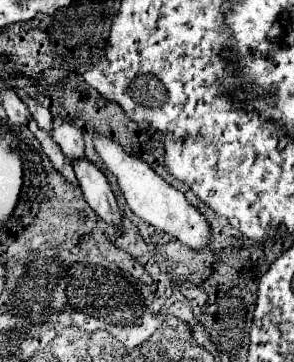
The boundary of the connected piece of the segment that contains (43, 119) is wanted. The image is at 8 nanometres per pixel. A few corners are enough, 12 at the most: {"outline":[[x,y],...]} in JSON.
{"outline":[[25,93],[19,97],[27,103],[31,117],[39,129],[51,133],[53,117],[49,109],[41,107]]}

